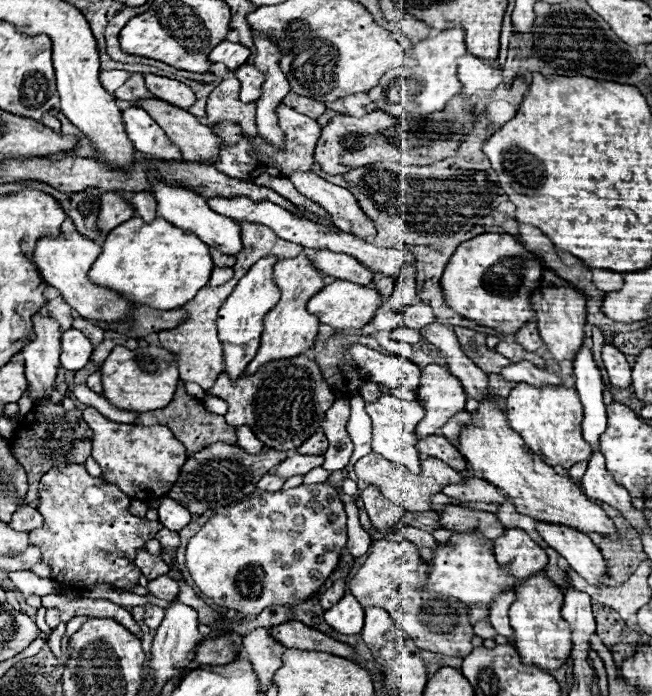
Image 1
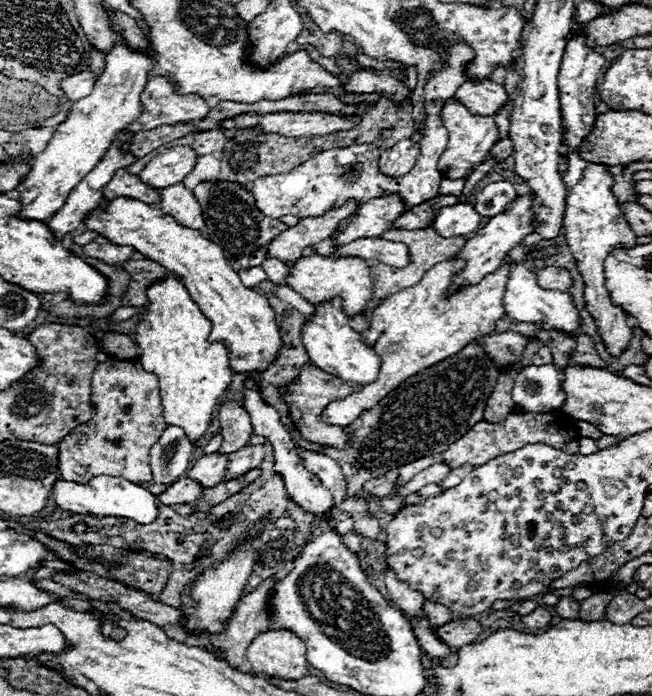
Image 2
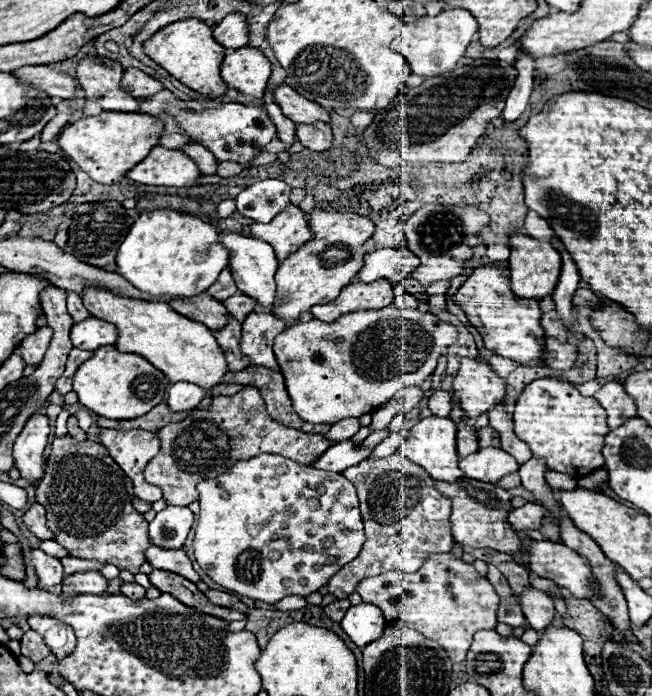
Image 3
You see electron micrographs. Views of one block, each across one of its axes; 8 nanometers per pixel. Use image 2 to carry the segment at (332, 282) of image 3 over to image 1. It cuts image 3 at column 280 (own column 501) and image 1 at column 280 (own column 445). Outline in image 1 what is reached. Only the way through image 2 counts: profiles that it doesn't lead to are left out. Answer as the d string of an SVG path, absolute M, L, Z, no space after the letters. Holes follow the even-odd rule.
M302 252L296 258L288 258L288 260L280 260L274 266L274 282L280 288L280 302L266 314L264 318L264 332L262 332L262 340L260 340L260 348L258 354L254 356L254 360L246 366L246 374L256 374L258 368L266 362L272 360L280 360L280 358L292 358L292 356L300 356L304 352L308 352L312 348L312 344L316 342L316 334L318 334L318 318L306 312L306 302L324 288L324 280L322 274L312 266L312 262L308 260L306 252Z

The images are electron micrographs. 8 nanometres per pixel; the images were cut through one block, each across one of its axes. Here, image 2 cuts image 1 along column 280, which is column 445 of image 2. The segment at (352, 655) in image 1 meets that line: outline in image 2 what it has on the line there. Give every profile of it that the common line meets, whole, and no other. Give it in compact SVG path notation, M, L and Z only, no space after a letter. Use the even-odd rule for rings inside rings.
M466 618L466 620L452 620L440 626L436 630L436 636L450 648L460 648L474 642L480 632L482 632L482 624L478 620Z

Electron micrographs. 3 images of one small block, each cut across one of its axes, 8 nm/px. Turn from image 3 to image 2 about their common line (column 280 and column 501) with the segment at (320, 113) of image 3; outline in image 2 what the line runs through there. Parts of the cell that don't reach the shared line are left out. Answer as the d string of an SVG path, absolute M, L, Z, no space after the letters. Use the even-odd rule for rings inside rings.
M482 80L482 82L464 82L456 90L456 100L460 100L472 114L494 116L508 102L508 92L502 84Z

